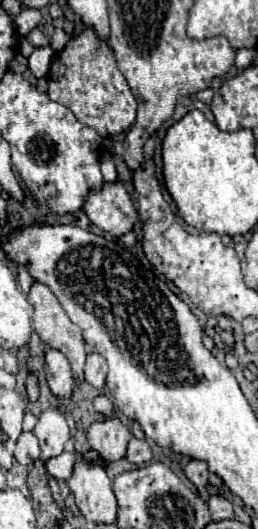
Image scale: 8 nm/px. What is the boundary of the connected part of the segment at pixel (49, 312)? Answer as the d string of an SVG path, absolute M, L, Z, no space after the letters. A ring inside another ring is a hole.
M34 281L32 287L30 287L30 291L28 291L28 301L30 301L32 307L34 307L34 315L32 315L34 331L40 335L40 339L42 339L46 345L50 345L52 349L62 351L62 353L68 357L68 361L70 361L70 365L72 365L72 369L74 369L76 381L84 381L84 371L82 371L82 369L84 369L84 361L86 361L86 349L84 349L82 331L68 319L66 311L62 309L62 305L60 305L58 299L56 299L56 295L54 295L46 285Z

